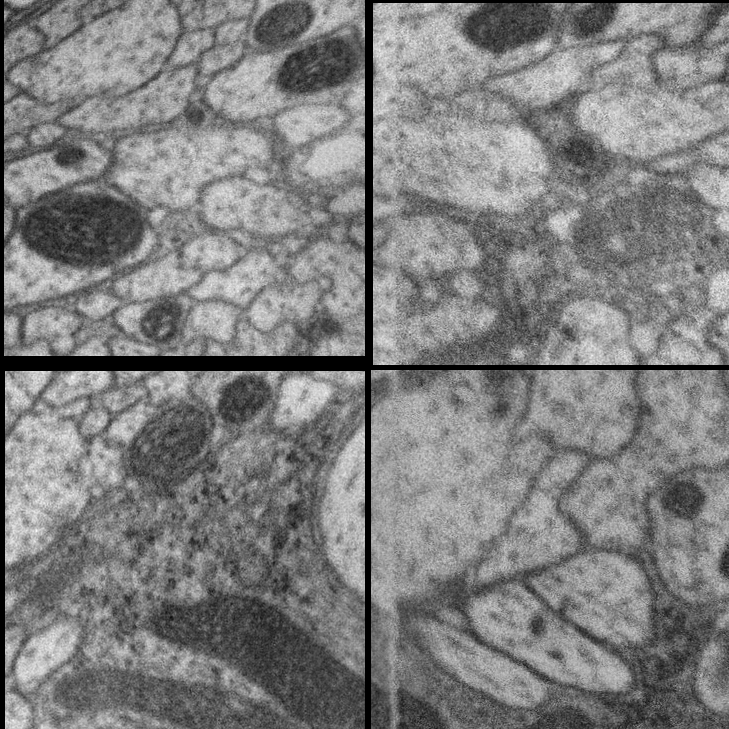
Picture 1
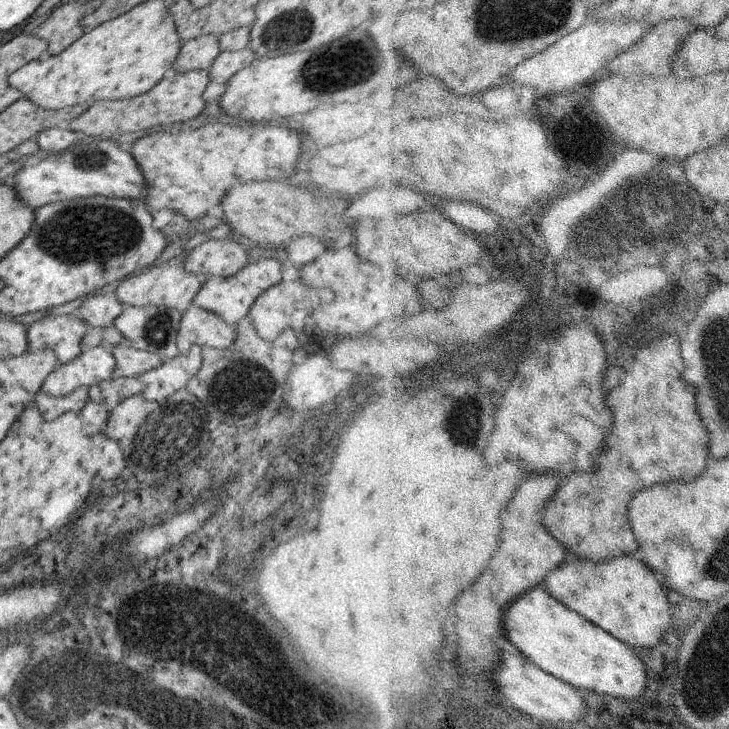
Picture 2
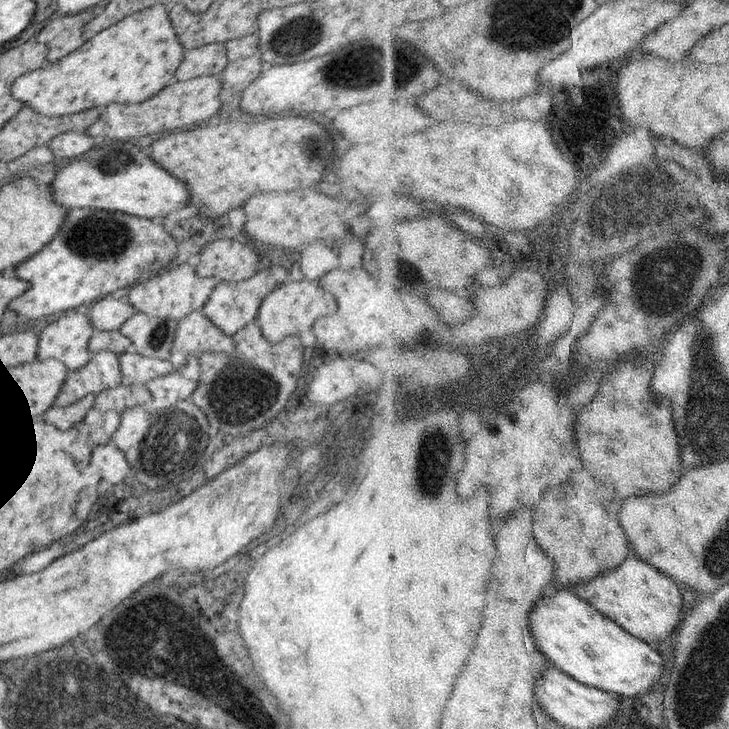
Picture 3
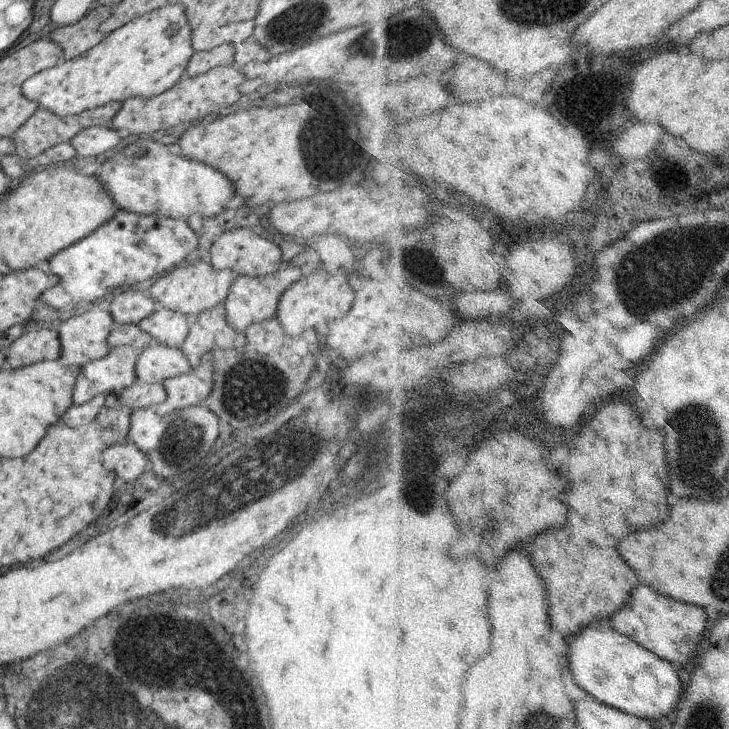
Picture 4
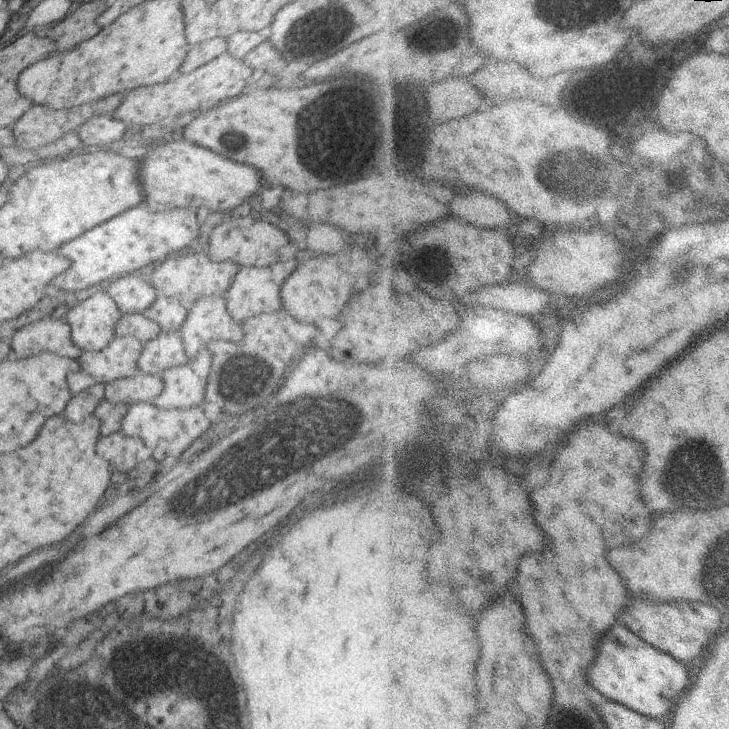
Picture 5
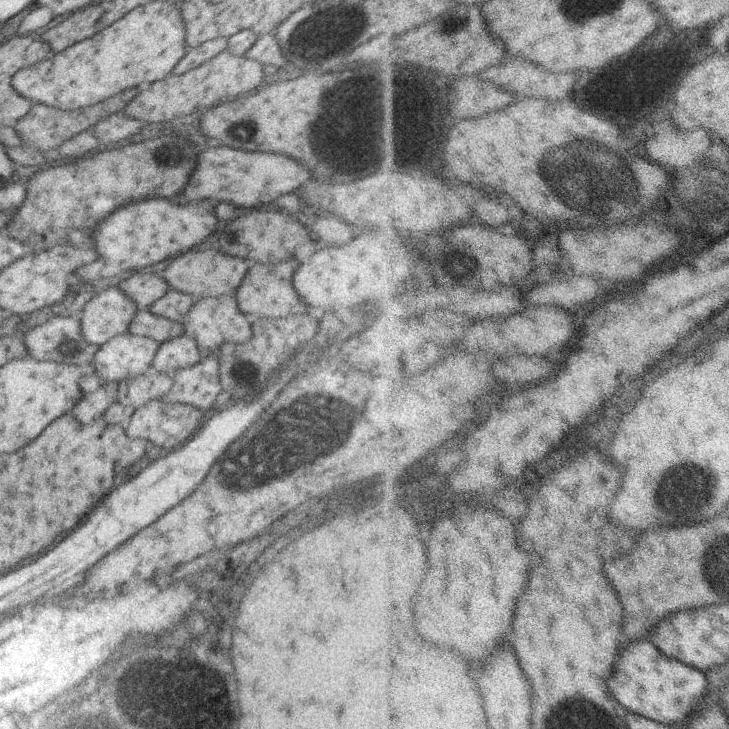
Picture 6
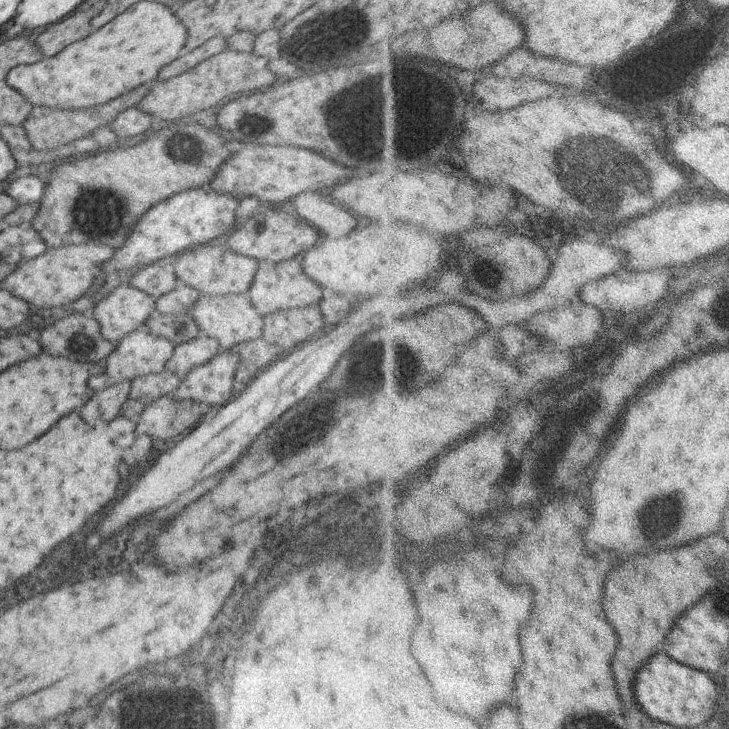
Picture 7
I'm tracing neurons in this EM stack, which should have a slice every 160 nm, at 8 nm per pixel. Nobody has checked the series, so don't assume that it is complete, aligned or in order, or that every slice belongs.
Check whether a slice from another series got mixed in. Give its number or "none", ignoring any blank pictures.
none

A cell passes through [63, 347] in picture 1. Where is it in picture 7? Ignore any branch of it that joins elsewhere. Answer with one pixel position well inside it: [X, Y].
[126, 308]

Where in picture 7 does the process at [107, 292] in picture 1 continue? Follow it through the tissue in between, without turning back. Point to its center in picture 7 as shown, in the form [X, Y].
[156, 282]

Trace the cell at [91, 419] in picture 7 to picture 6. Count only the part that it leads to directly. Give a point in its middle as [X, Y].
[95, 403]

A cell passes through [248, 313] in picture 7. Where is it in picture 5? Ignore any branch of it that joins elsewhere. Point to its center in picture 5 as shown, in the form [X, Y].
[207, 321]

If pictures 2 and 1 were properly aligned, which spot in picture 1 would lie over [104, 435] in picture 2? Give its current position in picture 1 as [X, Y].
[108, 441]

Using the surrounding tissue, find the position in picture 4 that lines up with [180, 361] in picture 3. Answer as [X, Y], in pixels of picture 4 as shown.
[188, 359]

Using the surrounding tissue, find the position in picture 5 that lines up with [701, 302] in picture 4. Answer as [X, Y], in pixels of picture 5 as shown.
[709, 309]

